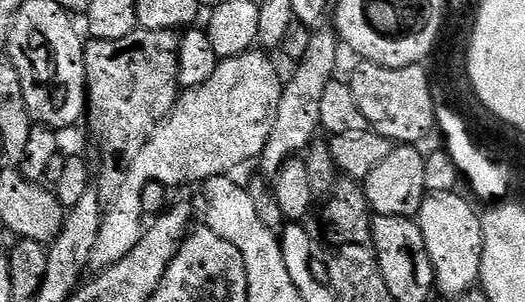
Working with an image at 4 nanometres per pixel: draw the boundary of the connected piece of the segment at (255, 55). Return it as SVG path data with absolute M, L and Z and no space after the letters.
M260 49L245 51L239 57L220 60L201 87L182 90L173 112L161 122L160 127L143 149L139 157L131 161L128 171L115 188L117 196L113 204L101 216L99 241L89 258L90 268L100 273L115 265L135 245L139 245L143 230L141 194L149 183L161 183L167 189L181 187L184 183L204 184L218 177L228 176L236 167L256 160L271 137L271 125L275 125L275 113L279 109L279 97L283 75L277 72L270 56Z

